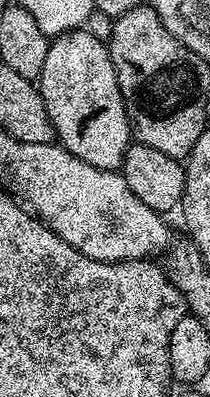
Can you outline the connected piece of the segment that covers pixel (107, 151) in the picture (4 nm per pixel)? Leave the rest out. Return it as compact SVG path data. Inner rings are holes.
M87 28L71 30L57 34L49 41L46 64L42 64L38 79L38 96L46 104L48 119L52 121L59 145L64 149L99 170L116 170L123 163L124 153L134 138L132 126L128 123L128 113L108 47L102 40L96 39L91 31Z

